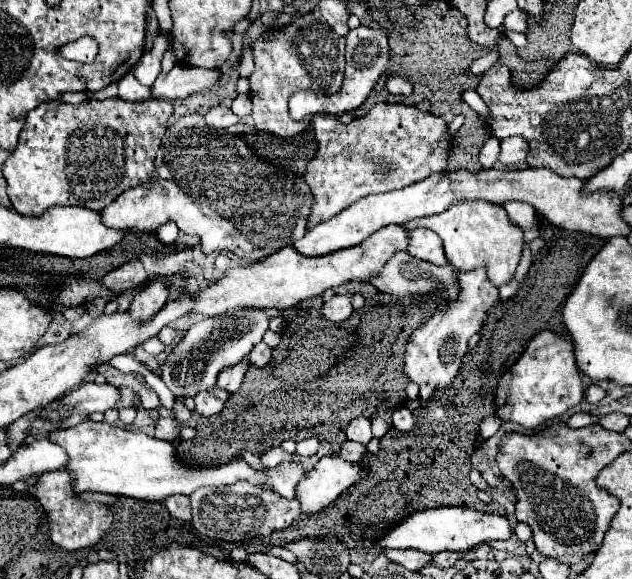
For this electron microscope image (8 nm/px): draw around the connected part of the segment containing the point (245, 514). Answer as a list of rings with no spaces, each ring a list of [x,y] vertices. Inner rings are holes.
[[[239,481],[229,487],[219,489],[197,489],[191,495],[193,505],[193,527],[215,541],[229,541],[229,543],[243,543],[255,537],[271,535],[277,529],[289,527],[299,515],[301,505],[297,499],[287,501],[275,497],[275,493],[263,493],[263,489],[255,489],[253,485],[245,485],[247,481]]]

